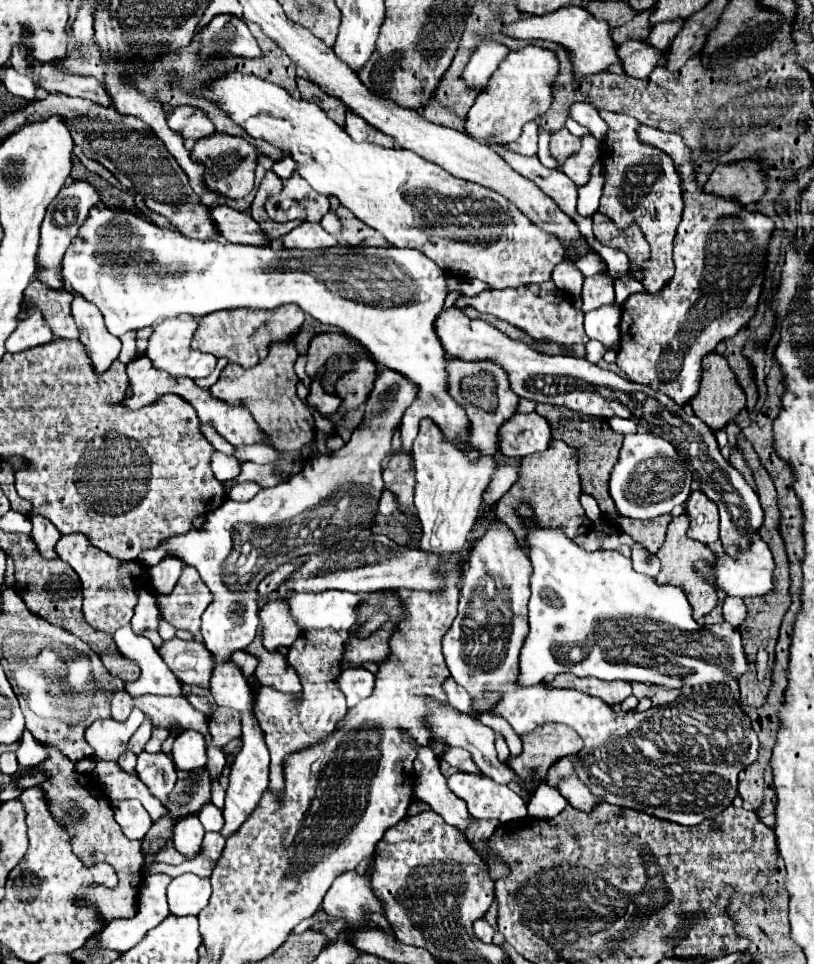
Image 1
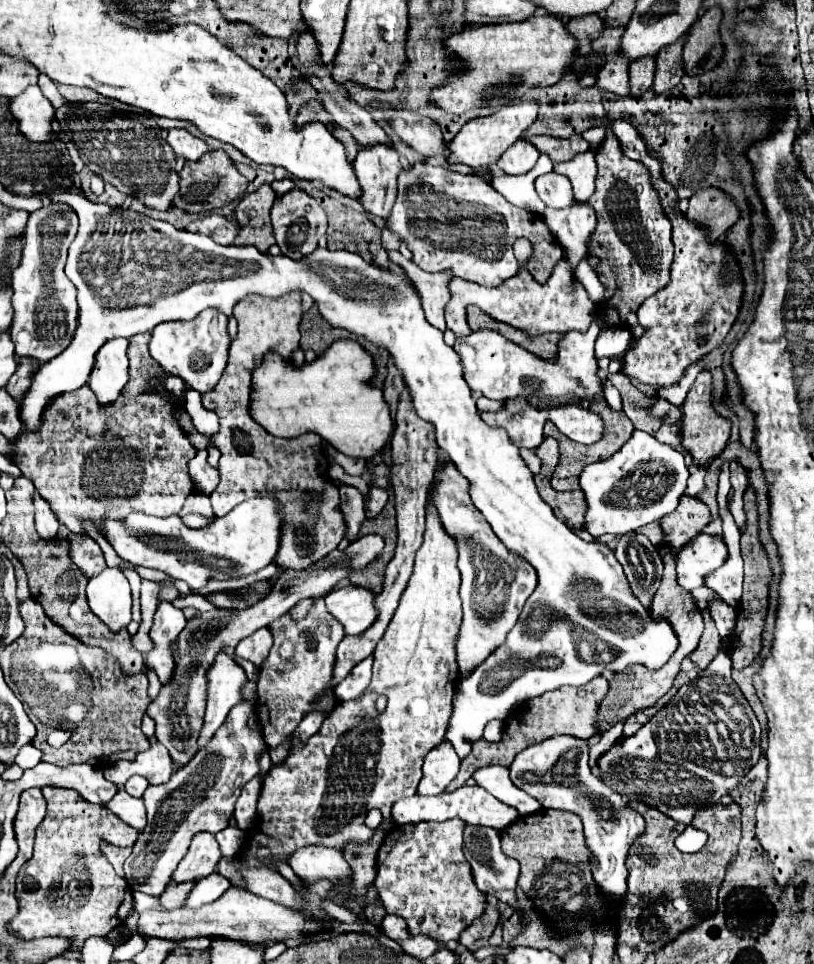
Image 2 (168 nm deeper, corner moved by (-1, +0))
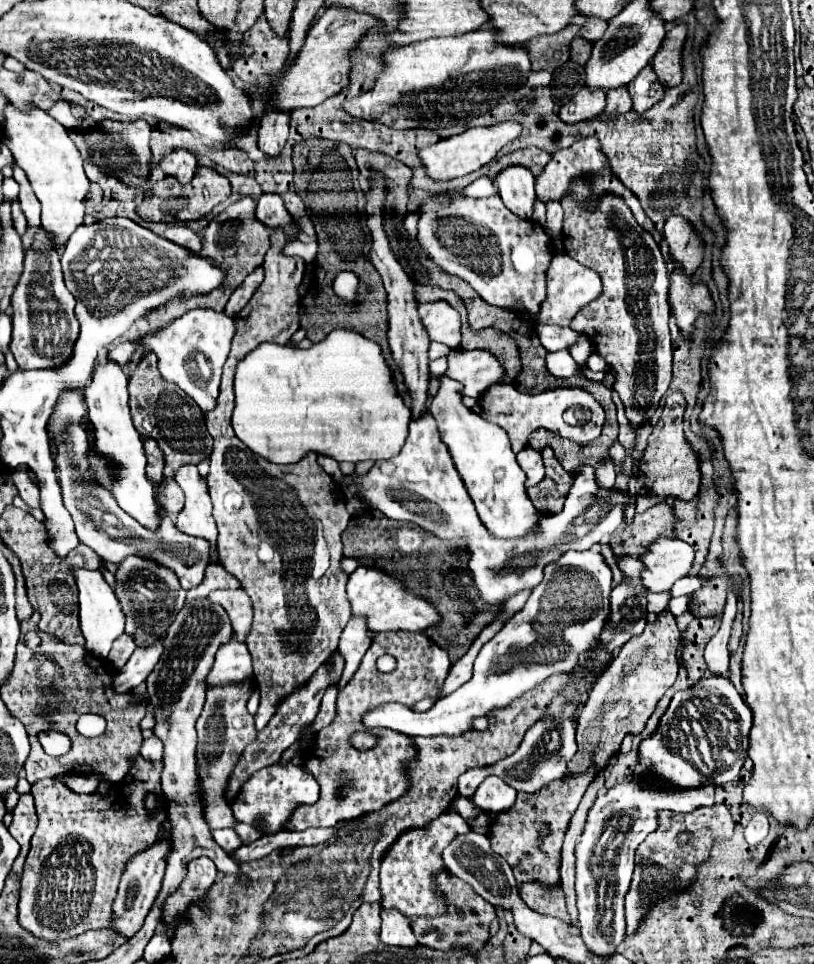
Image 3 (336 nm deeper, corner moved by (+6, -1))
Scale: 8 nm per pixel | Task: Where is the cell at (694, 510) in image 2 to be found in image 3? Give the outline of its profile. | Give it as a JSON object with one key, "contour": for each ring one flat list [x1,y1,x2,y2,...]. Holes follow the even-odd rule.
{"contour":[[659,503,645,509,643,513,637,513,631,525,617,529,611,535,609,545,613,547,613,553,619,553,619,555,625,555,625,553,643,555,647,553,647,547,651,545,651,541,655,541,655,537,675,531,679,523,681,519,675,515,673,505]]}

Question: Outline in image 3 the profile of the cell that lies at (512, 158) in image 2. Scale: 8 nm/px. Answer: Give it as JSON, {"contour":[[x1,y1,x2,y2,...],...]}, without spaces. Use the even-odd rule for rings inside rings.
{"contour":[[509,165,499,171,495,183,505,207,523,219,531,219,535,199,535,177,531,169,523,169,523,165]]}

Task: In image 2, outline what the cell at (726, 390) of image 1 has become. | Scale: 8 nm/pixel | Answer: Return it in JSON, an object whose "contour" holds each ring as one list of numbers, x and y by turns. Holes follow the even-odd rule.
{"contour":[[704,370,694,380,684,404,682,404,682,422,680,422,680,442,682,450,692,456,692,464,706,468,714,458,718,458,730,438,730,422,720,418,710,404,710,392,712,392,712,376]]}

